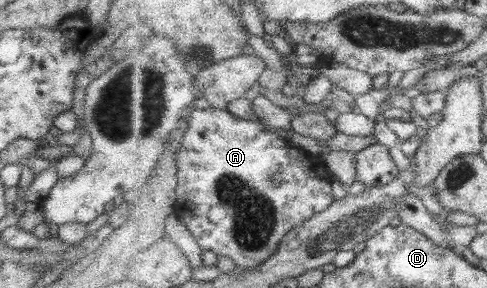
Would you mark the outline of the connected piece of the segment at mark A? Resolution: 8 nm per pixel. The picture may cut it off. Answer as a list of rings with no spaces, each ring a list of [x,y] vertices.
[[[210,106],[207,109],[194,108],[191,114],[190,124],[188,130],[183,134],[182,142],[177,146],[179,181],[177,184],[177,202],[174,207],[204,251],[211,251],[216,255],[227,256],[232,259],[237,267],[254,270],[260,264],[268,261],[272,255],[276,254],[280,243],[282,243],[282,239],[284,239],[284,236],[288,232],[292,231],[292,228],[296,228],[303,222],[306,222],[306,220],[310,220],[316,213],[324,212],[335,201],[334,196],[332,196],[332,185],[334,182],[329,177],[325,163],[308,152],[295,147],[288,138],[278,138],[259,119],[256,121],[244,120],[237,118],[227,109],[222,110]]]

